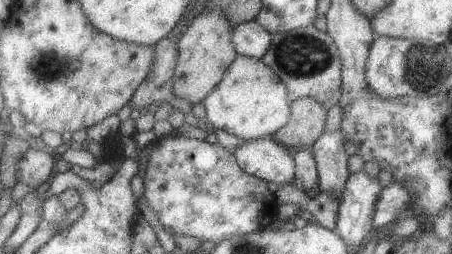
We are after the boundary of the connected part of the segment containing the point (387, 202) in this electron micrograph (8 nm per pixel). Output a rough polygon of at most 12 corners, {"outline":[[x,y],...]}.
{"outline":[[392,182],[374,205],[374,231],[403,217],[410,191]]}

